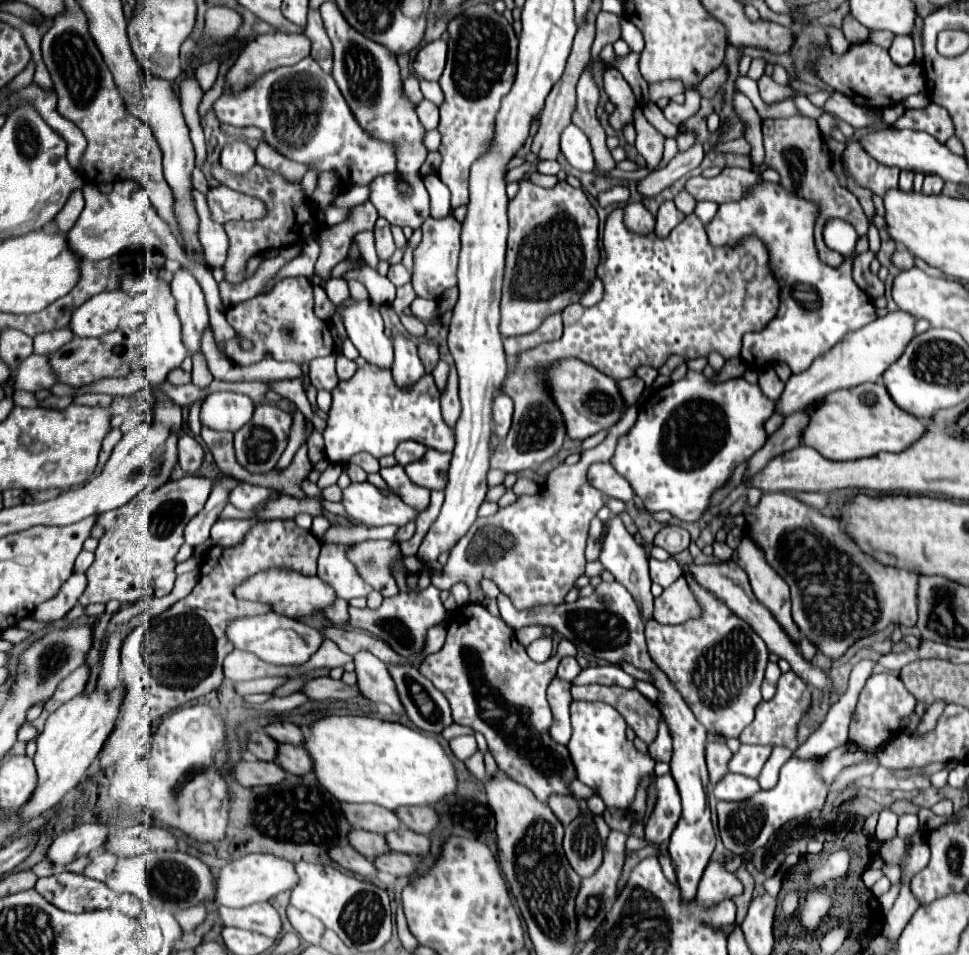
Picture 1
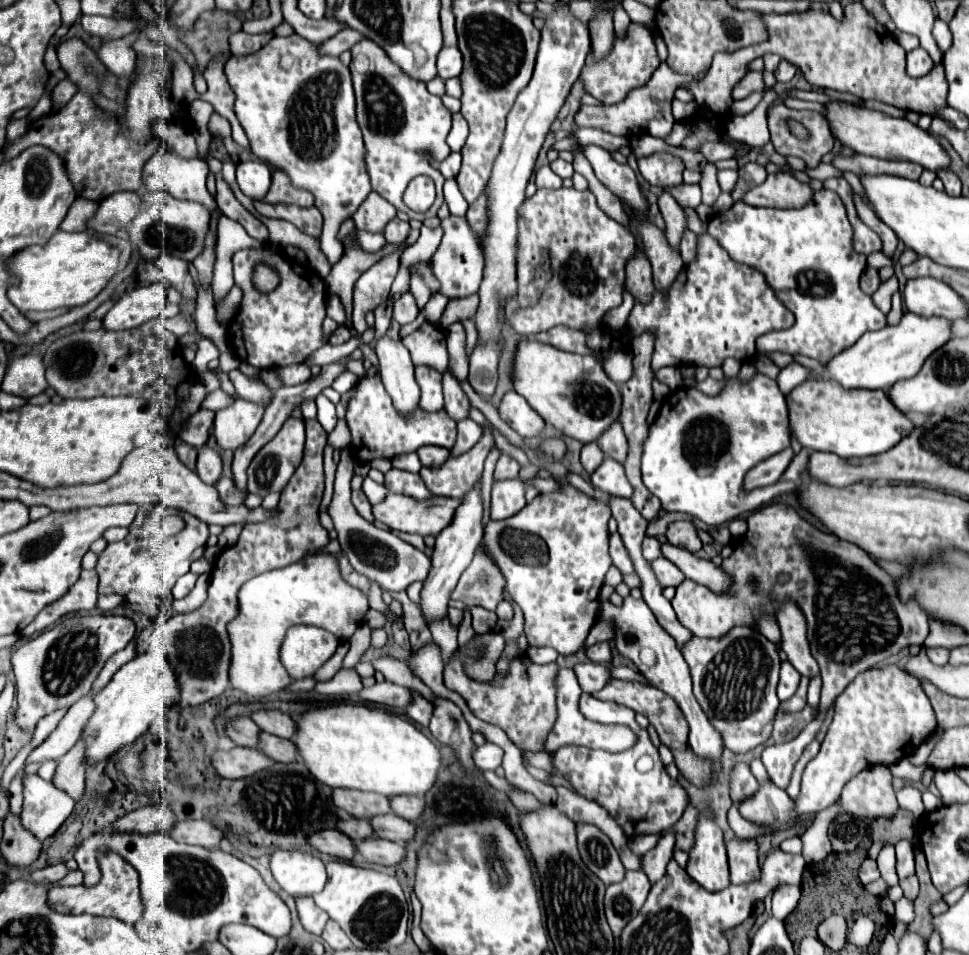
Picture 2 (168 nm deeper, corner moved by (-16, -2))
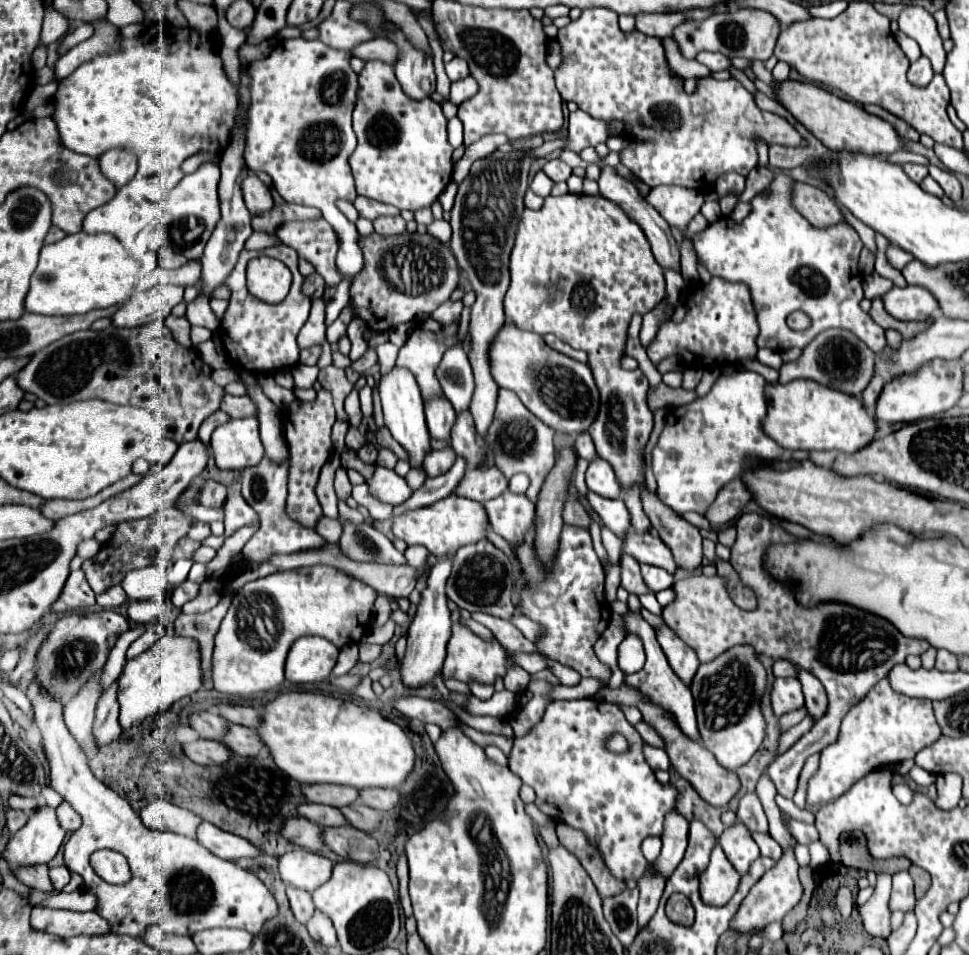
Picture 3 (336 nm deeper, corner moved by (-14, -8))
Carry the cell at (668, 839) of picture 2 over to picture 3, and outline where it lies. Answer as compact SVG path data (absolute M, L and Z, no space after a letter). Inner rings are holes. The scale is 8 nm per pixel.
M646 872L640 880L638 880L638 888L640 888L640 902L638 902L638 926L640 930L650 922L650 918L656 914L658 910L658 902L664 890L664 878L652 876L650 872Z

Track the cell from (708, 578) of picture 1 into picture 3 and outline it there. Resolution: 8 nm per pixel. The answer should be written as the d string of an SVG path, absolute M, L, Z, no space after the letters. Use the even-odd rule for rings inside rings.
M630 530L630 534L624 538L624 550L626 554L634 556L638 562L664 568L670 574L676 572L676 562L672 560L672 552L660 538L652 538L650 534L638 534Z

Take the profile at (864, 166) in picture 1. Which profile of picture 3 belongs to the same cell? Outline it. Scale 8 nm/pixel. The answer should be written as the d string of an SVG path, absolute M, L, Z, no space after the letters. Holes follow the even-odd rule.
M904 164L904 172L914 180L914 182L922 182L928 176L928 168L920 166L920 164Z

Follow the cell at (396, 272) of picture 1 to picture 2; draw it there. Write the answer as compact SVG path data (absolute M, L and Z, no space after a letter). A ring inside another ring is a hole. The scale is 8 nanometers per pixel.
M406 292L400 296L400 300L394 302L394 320L398 324L408 324L418 316L418 304L416 298L412 296L412 292Z

